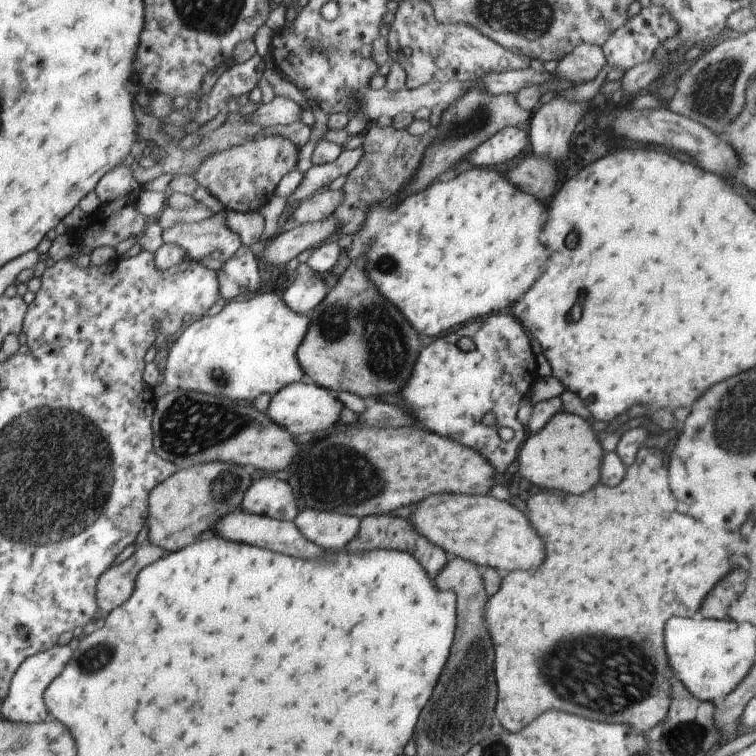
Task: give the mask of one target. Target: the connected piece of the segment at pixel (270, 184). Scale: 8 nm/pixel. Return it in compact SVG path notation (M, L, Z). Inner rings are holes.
M280 135L258 136L240 146L228 150L215 151L200 168L194 172L199 186L206 188L210 194L224 204L223 208L234 212L259 212L275 194L278 182L296 169L299 149Z

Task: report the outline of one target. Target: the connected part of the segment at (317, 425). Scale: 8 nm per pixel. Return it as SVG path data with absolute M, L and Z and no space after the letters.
M304 379L297 383L289 384L272 395L268 404L267 416L274 420L275 424L286 428L291 436L313 432L325 434L334 427L340 426L340 414L344 409L344 404L333 391L322 386L318 386L314 381Z

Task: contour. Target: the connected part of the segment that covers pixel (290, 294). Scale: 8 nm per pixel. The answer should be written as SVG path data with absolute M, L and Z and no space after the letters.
M300 264L297 272L296 279L286 288L282 298L290 310L309 314L326 298L330 288L326 278L322 278L310 266Z

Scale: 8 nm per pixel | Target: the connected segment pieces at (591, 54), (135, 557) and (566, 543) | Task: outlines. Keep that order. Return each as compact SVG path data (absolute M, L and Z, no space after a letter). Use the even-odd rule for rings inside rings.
M579 44L570 51L568 56L558 62L555 72L562 80L566 78L574 84L583 83L594 80L606 64L606 57L601 47Z
M142 545L127 560L102 574L96 585L96 600L104 615L124 604L134 592L137 574L166 554L160 546Z
M655 445L642 446L638 449L634 462L627 466L624 480L614 488L596 484L592 490L588 490L586 494L580 494L580 496L542 492L542 494L534 494L528 498L528 520L534 526L534 530L538 532L538 536L542 536L542 542L546 544L546 560L536 570L510 572L502 580L500 590L490 597L486 604L486 610L484 610L486 626L490 632L496 656L502 658L502 660L494 660L496 662L494 670L496 670L496 680L498 680L498 704L496 704L498 714L496 716L506 730L518 732L550 708L566 710L566 712L586 716L592 720L600 720L600 722L632 724L630 728L634 734L645 734L666 718L672 700L672 685L669 680L674 677L674 672L670 666L665 644L662 644L664 642L664 636L662 636L664 624L672 616L692 616L700 608L700 602L710 592L710 588L722 576L726 576L732 568L746 562L748 546L740 534L732 534L726 530L722 530L722 534L720 534L720 530L712 530L708 526L702 526L700 522L686 520L686 516L678 516L678 504L676 504L676 498L670 492L670 484L668 484L669 464L664 463L664 457L663 450Z

